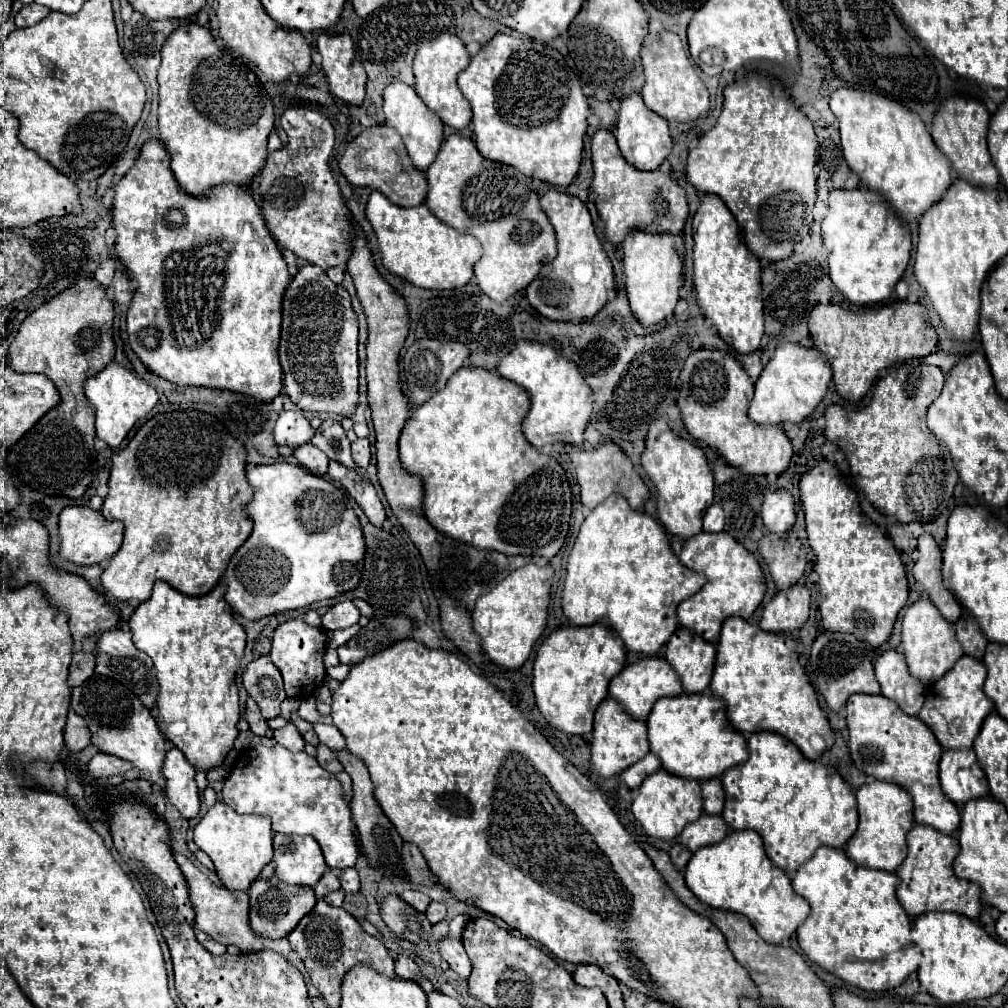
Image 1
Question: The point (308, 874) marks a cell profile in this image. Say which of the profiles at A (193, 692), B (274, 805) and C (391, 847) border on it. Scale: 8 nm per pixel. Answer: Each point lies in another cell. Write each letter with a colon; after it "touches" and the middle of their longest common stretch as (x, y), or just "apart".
A: apart
B: touches (312, 838)
C: apart

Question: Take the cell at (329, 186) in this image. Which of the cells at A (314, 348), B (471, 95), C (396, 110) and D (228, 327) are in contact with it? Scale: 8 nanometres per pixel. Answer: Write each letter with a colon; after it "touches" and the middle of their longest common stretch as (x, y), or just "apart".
A: touches (317, 266)
B: apart
C: apart
D: touches (268, 228)

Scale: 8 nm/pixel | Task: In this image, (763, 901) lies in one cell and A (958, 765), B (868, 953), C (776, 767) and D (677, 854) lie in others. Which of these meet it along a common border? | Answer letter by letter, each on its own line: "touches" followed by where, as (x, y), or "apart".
A: apart
B: touches (805, 899)
C: touches (764, 849)
D: touches (686, 863)

